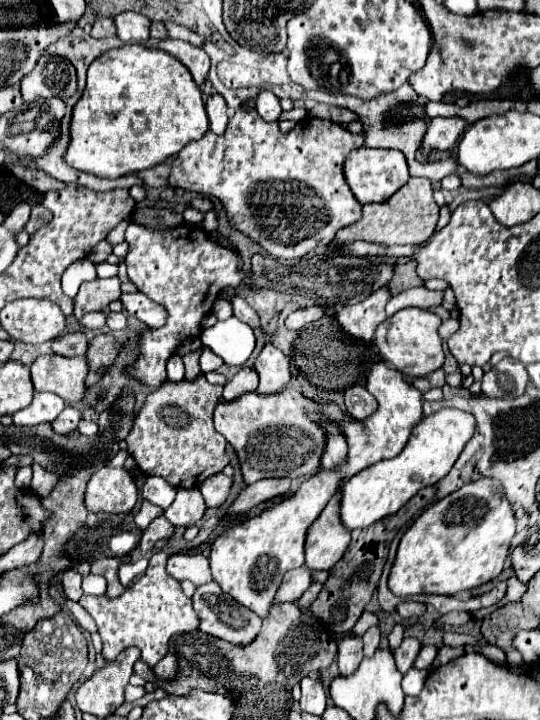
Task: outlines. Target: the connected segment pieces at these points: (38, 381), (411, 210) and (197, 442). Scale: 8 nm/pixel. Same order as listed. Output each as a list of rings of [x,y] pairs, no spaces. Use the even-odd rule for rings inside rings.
[[[40,355],[32,367],[32,383],[36,391],[50,391],[68,405],[78,405],[86,395],[84,377],[88,373],[86,359],[66,359],[60,355]]]
[[[412,177],[402,189],[396,191],[394,197],[382,203],[370,203],[364,205],[364,215],[360,221],[356,221],[352,227],[344,227],[336,233],[336,239],[346,241],[370,241],[370,243],[382,243],[382,245],[416,245],[426,241],[434,231],[438,223],[440,207],[432,197],[432,185],[426,177]]]
[[[198,375],[194,381],[168,381],[158,391],[152,391],[142,405],[138,417],[134,419],[134,425],[126,437],[128,451],[134,457],[138,469],[148,477],[162,477],[172,487],[184,487],[184,489],[196,489],[200,487],[208,477],[220,473],[228,465],[226,455],[226,439],[214,431],[212,425],[212,413],[218,401],[222,399],[222,385],[210,385],[204,375]]]

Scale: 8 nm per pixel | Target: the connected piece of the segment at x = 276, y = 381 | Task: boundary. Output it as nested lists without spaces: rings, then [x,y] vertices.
[[[266,341],[254,363],[254,369],[260,377],[260,385],[258,385],[256,393],[272,395],[272,393],[282,391],[290,383],[288,367],[290,367],[288,357],[280,349],[276,349],[270,341]]]

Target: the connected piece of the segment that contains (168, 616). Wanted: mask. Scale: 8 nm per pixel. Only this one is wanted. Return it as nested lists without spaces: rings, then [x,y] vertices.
[[[156,551],[150,557],[148,569],[138,577],[120,597],[108,595],[82,595],[78,601],[96,621],[98,633],[102,640],[102,655],[106,661],[114,661],[126,647],[138,647],[142,651],[142,661],[156,665],[168,653],[168,641],[176,633],[190,633],[198,629],[198,613],[192,607],[192,601],[182,593],[180,583],[166,571],[168,555]]]

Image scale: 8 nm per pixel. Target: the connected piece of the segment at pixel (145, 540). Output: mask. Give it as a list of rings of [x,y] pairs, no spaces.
[[[156,517],[156,519],[142,531],[142,539],[140,539],[140,545],[138,545],[138,547],[140,547],[142,553],[148,553],[148,551],[152,551],[154,543],[156,543],[158,539],[168,539],[172,533],[174,533],[174,525],[168,523],[164,517]]]

